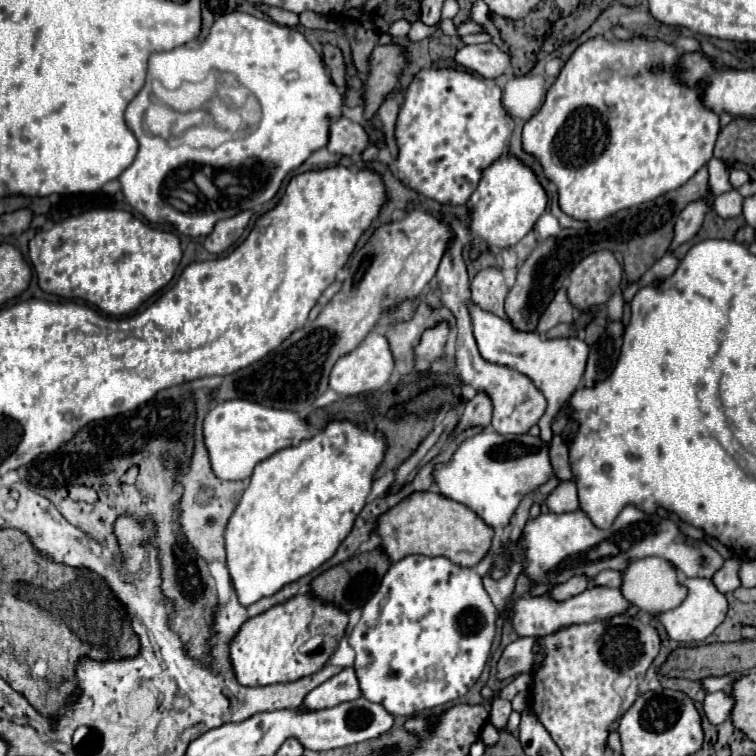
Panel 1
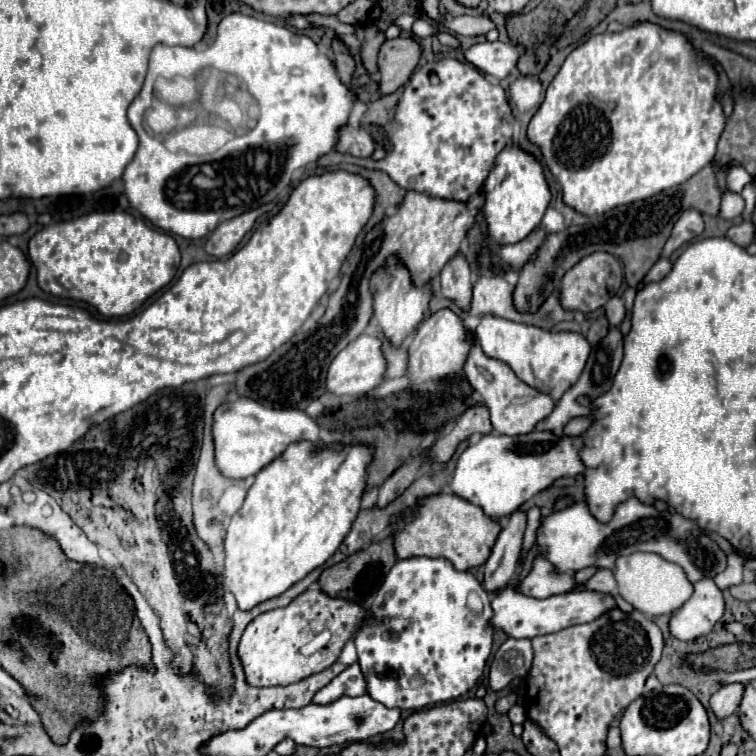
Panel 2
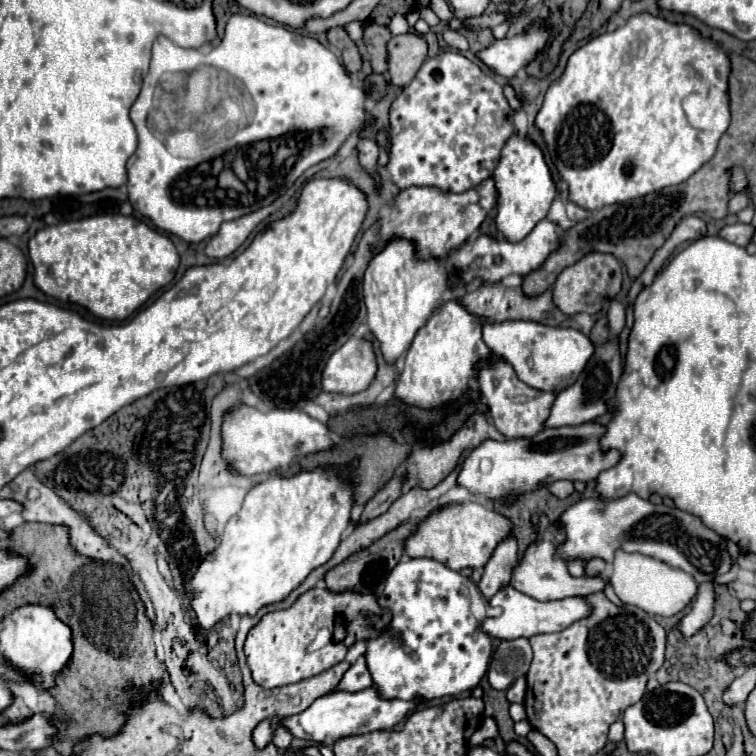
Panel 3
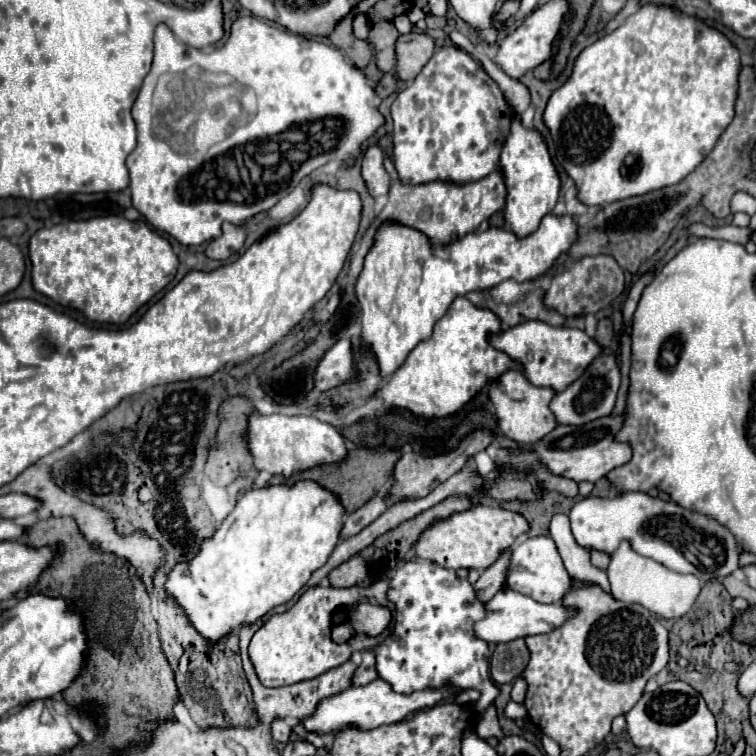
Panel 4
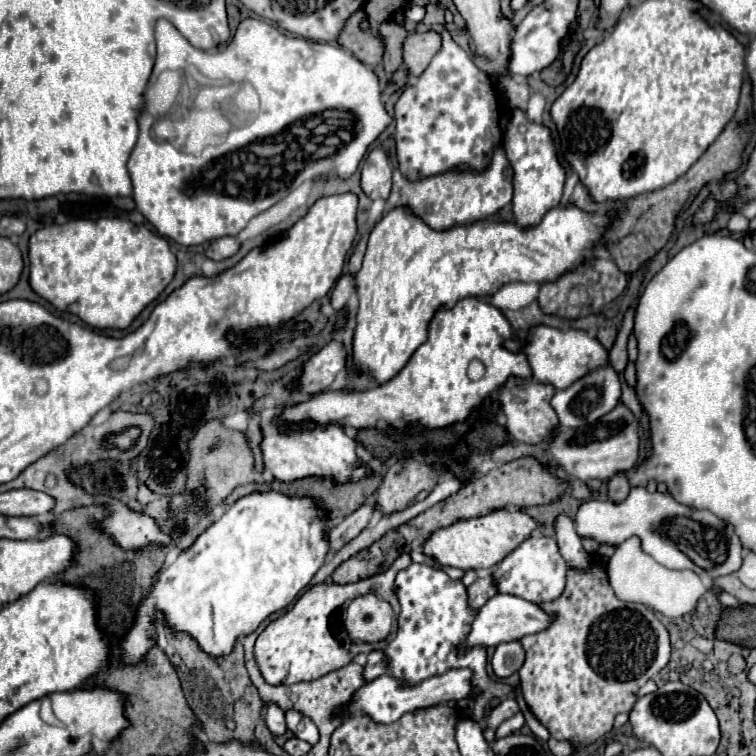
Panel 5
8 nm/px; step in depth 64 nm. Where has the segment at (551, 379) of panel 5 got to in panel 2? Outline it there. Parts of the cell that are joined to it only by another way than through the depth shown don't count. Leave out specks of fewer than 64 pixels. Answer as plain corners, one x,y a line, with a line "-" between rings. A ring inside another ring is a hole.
484,316
476,326
476,336
486,356
506,362
520,380
544,394
550,394
554,400
560,400
560,396
580,378
592,350
588,340
578,332
552,332
498,316

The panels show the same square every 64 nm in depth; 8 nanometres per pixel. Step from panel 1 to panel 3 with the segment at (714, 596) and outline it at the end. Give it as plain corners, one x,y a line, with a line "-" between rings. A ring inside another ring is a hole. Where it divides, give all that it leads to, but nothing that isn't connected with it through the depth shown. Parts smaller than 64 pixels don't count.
712,582
700,584
696,600
692,608
686,612
686,616
680,620
680,630
684,636
696,634
712,616
712,602
714,602
714,592
712,592

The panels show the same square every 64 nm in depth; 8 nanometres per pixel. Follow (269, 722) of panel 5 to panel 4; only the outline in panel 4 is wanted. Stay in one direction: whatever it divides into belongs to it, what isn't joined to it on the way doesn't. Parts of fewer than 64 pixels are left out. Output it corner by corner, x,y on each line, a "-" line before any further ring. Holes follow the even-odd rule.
284,718
272,720
272,738
274,738
276,742
284,742
284,744
286,744
290,732
292,732
292,728
290,728
290,724
288,724

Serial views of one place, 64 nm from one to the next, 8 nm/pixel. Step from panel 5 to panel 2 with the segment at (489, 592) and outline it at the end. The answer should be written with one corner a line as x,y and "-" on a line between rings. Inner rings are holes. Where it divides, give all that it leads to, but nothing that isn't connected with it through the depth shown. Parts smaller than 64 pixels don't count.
514,512
510,516
508,526
502,528
492,554
488,562
484,564
484,590
486,592
496,592
502,590
516,572
520,550
522,550
522,536
526,528
526,514
524,512

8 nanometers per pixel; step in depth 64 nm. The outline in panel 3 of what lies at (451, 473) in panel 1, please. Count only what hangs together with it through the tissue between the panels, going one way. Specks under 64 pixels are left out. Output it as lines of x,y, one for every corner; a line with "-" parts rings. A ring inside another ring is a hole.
586,422
578,426
564,426
564,428
548,428
536,434
530,440
514,438
506,442
486,440
478,448
474,448
458,476
458,484
466,488
474,496
484,496
490,500
500,500
508,496
516,496
518,492
530,492
540,486
540,482
554,482
554,480
582,480
590,482
596,476
620,462
620,452
614,448
604,450
600,448
600,440
604,438
606,424
600,422
-
482,458
492,460
490,472
480,472
478,462

